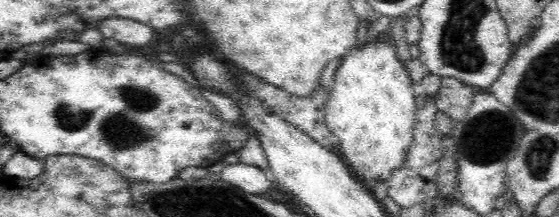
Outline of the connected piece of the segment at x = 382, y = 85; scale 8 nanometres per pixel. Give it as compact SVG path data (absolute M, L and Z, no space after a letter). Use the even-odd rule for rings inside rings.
M387 32L379 35L375 42L353 46L340 58L341 64L335 72L333 86L328 89L329 96L325 106L328 129L337 141L334 150L339 152L359 181L366 185L370 181L387 182L392 173L403 166L407 152L413 144L417 100L415 100L411 77L405 69L405 64L399 60L396 48Z

